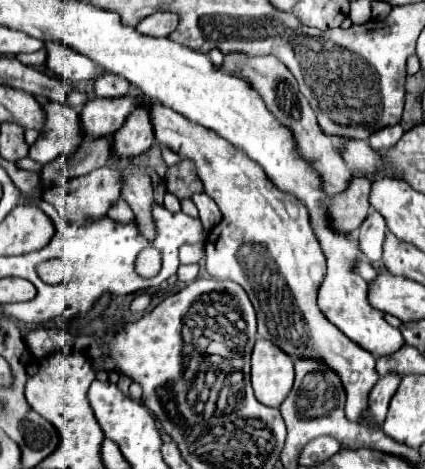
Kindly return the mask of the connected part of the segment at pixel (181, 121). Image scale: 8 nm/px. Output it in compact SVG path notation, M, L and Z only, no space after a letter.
M132 89L132 95L138 97L136 107L150 109L156 143L194 161L206 193L222 211L222 221L208 233L204 245L208 275L242 285L254 305L258 335L262 339L272 341L292 359L310 357L322 361L328 369L334 369L346 389L346 417L362 423L368 393L378 381L374 369L376 359L342 335L336 325L330 325L318 309L318 285L322 285L322 277L326 277L326 257L314 237L306 205L302 205L292 193L274 189L266 171L256 161L250 161L242 149L234 149L234 145L214 131L166 109L162 103L146 99L144 93L136 89Z

